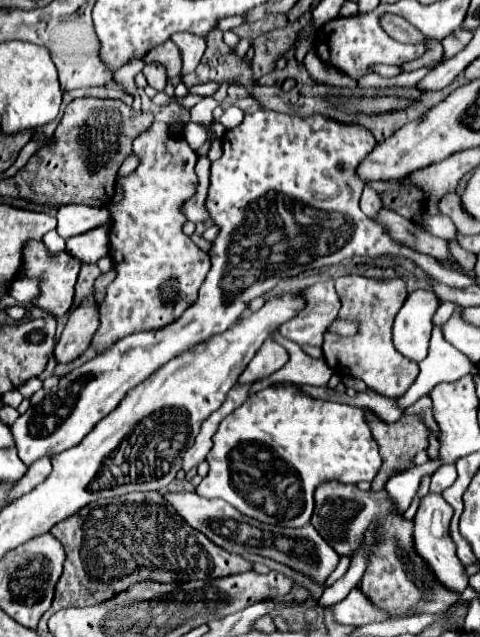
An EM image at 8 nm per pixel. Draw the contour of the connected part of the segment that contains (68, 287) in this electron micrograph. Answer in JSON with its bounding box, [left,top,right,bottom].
[21,242,81,316]

